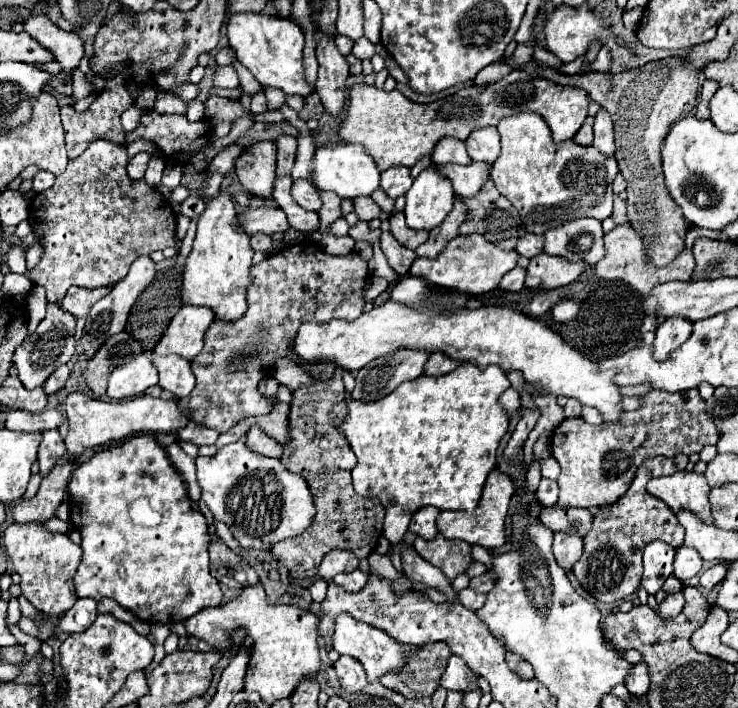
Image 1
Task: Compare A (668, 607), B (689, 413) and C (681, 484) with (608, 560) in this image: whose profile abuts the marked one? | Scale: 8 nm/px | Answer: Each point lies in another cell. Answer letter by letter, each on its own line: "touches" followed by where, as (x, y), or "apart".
A: apart
B: touches (637, 470)
C: touches (659, 497)

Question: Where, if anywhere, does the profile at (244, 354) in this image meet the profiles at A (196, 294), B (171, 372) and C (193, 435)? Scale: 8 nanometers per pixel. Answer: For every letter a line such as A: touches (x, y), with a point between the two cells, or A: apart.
A: touches (246, 301)
B: touches (195, 381)
C: touches (206, 425)

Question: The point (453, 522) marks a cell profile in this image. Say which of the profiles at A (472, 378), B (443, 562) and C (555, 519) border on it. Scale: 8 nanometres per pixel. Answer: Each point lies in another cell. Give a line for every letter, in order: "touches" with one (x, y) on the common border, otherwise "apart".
A: touches (479, 498)
B: touches (454, 539)
C: apart

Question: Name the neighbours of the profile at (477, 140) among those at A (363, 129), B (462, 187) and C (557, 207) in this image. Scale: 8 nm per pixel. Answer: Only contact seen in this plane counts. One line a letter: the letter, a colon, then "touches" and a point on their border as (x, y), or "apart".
A: touches (479, 128)
B: touches (482, 161)
C: touches (500, 146)

